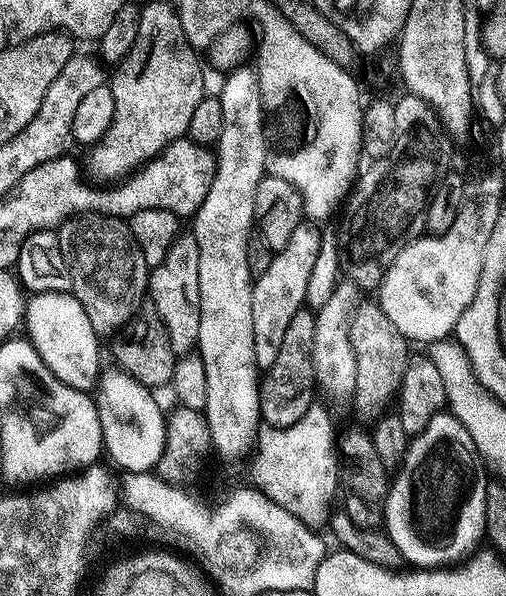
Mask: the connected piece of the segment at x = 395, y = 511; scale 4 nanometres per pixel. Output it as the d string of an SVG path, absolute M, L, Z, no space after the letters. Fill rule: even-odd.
M442 411L426 423L421 433L409 440L408 449L400 461L384 496L382 529L398 547L401 558L409 561L409 566L421 569L448 567L467 558L485 540L486 534L486 487L490 480L484 474L485 462L476 452L470 431L450 411Z

